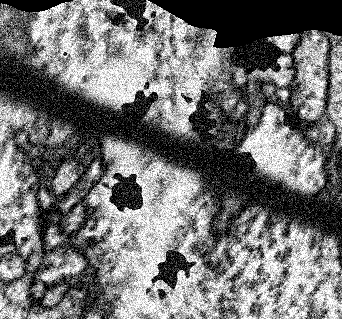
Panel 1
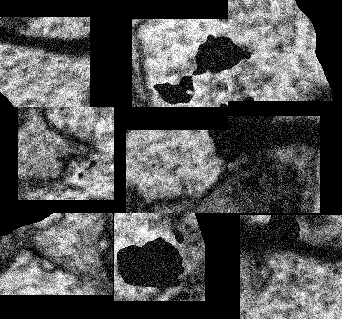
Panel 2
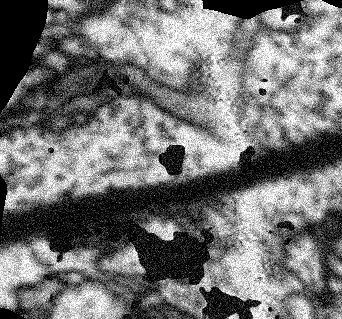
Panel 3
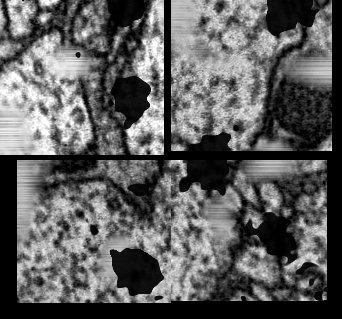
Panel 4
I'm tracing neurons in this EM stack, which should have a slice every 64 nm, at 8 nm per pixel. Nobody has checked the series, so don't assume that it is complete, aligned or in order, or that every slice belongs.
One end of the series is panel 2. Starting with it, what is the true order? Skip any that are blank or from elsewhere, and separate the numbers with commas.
2, 4, 1, 3

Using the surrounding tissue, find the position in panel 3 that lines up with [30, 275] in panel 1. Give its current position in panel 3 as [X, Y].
[308, 285]

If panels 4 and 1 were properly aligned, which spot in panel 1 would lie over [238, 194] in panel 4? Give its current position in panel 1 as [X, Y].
[96, 186]

